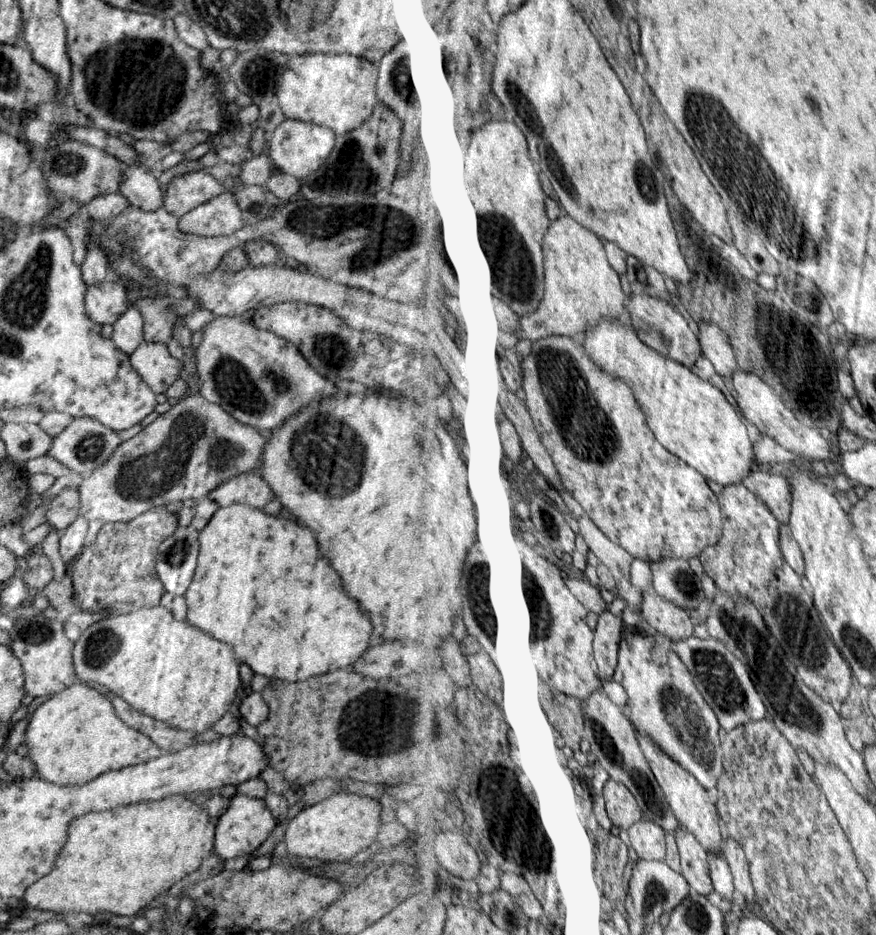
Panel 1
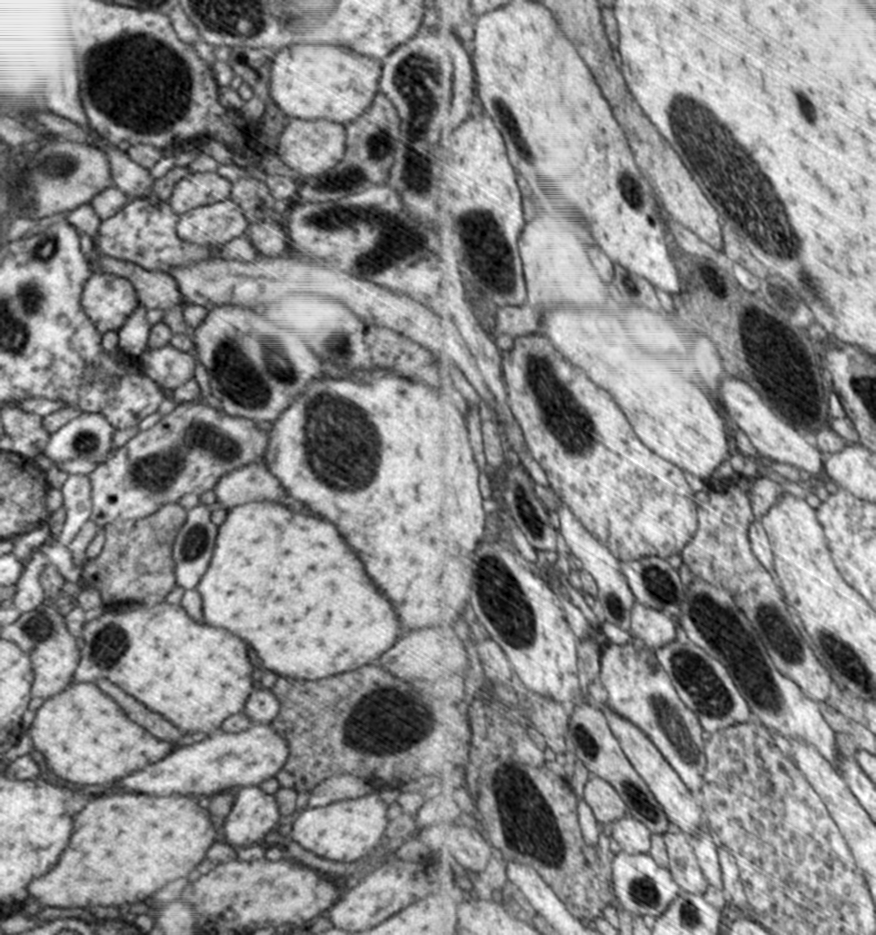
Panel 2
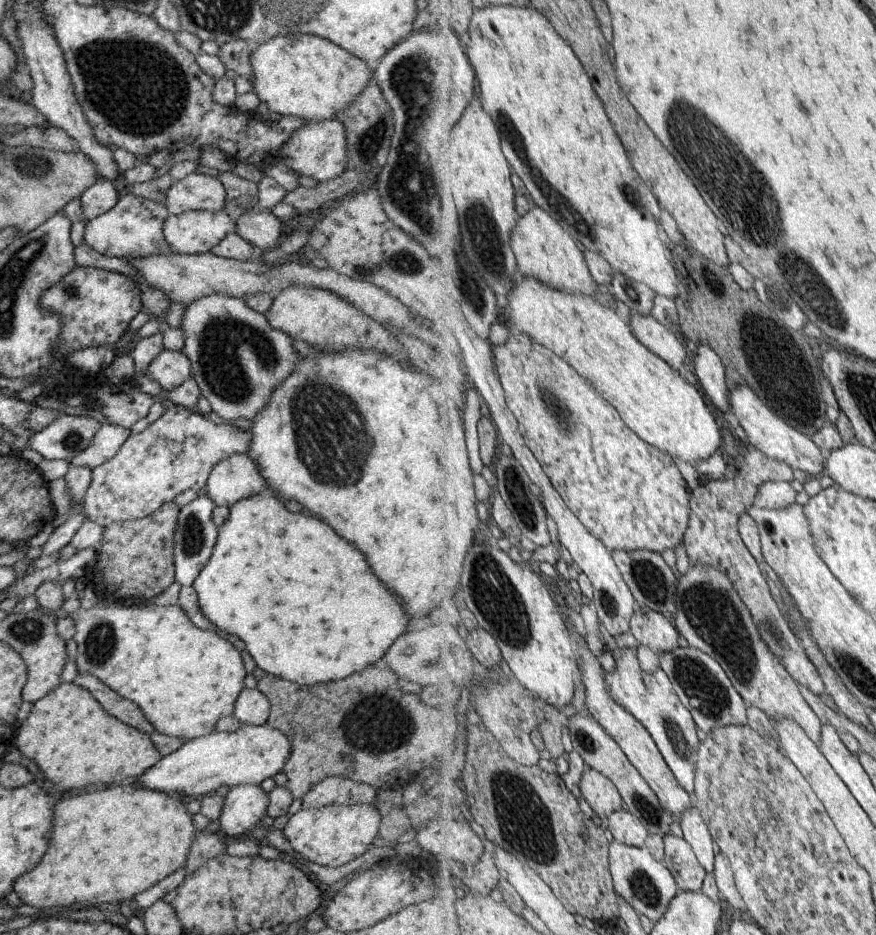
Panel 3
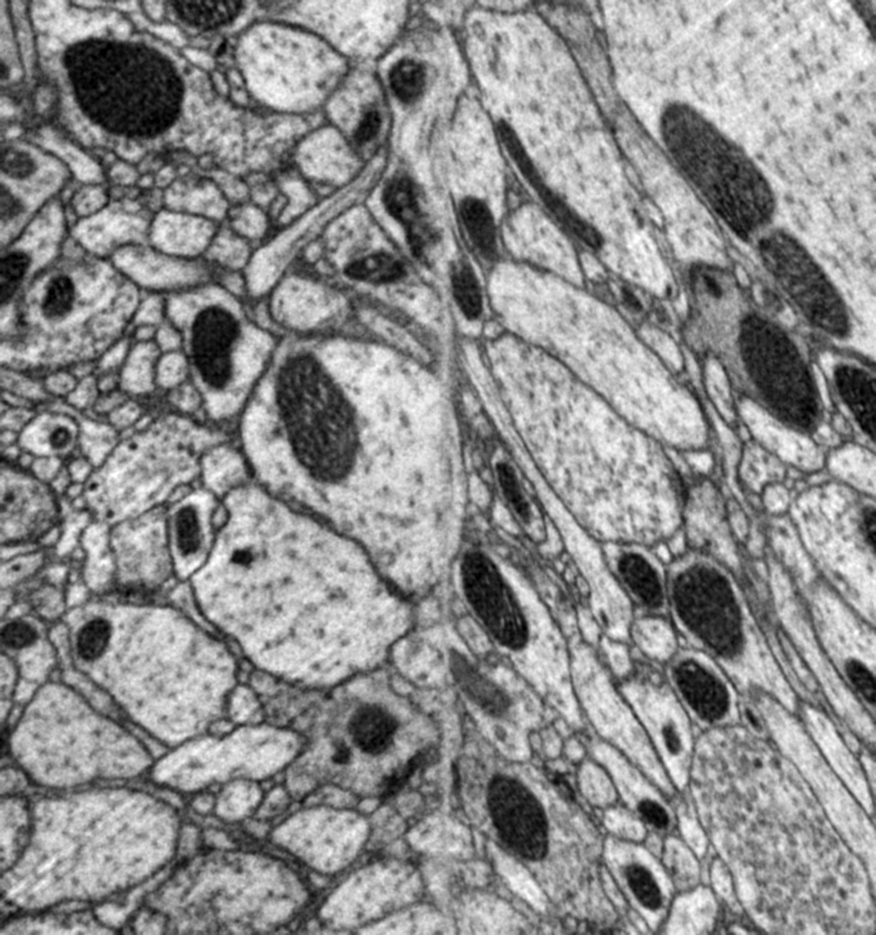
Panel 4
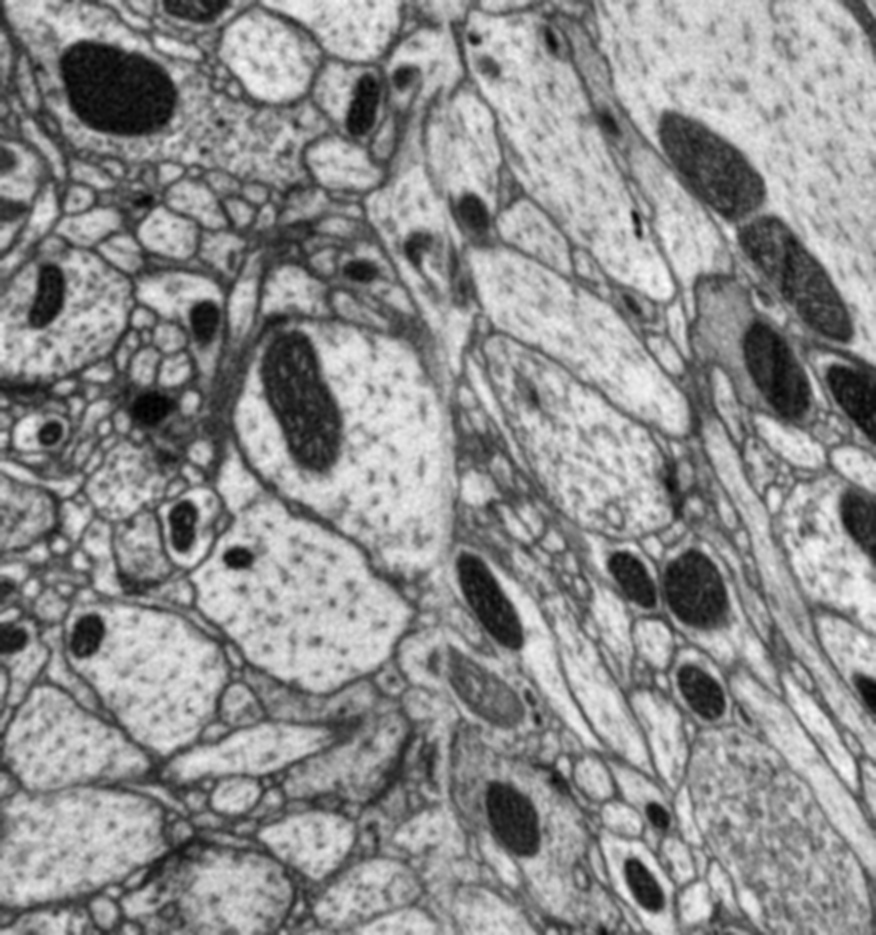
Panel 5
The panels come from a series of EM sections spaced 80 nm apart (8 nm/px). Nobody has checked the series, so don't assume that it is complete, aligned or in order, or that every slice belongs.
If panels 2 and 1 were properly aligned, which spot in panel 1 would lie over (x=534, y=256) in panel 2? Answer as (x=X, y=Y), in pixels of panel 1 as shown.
(x=548, y=253)

